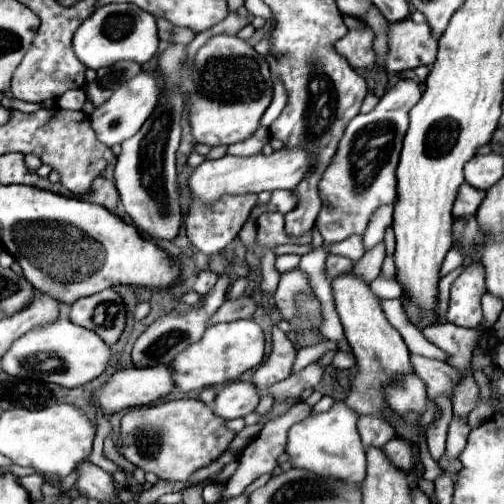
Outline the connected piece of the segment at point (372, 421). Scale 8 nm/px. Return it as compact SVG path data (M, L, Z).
M360 416L358 432L362 436L364 446L378 446L378 448L382 448L396 434L396 430L382 416Z

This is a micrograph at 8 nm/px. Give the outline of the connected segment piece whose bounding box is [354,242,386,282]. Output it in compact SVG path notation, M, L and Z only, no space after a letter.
M384 242L376 244L374 248L366 250L364 256L354 264L354 272L358 276L362 276L366 282L372 282L374 278L378 278L380 274L380 268L382 268L382 262L384 262Z

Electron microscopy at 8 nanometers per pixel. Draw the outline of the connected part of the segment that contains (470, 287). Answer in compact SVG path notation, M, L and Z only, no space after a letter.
M482 266L464 268L464 272L452 284L446 320L456 326L478 328L482 324L480 298L484 292L486 292L484 268Z

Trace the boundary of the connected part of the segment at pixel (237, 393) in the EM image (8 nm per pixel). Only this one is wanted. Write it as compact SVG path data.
M236 380L236 382L230 382L220 388L212 410L218 416L222 416L224 420L244 418L256 410L258 402L260 402L260 396L258 396L256 384Z

